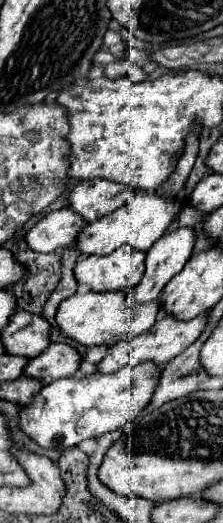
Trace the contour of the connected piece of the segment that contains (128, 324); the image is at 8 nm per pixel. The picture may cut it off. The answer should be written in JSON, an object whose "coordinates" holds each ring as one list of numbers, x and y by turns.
{"coordinates":[[84,291,84,293,72,295,70,299,64,299,58,305,56,325,64,337,68,337,84,347,96,347,96,345,112,347,114,343,118,343,122,339,132,339,132,337,148,331,156,323,158,311,160,311,158,301,138,305,132,301,132,295]]}

